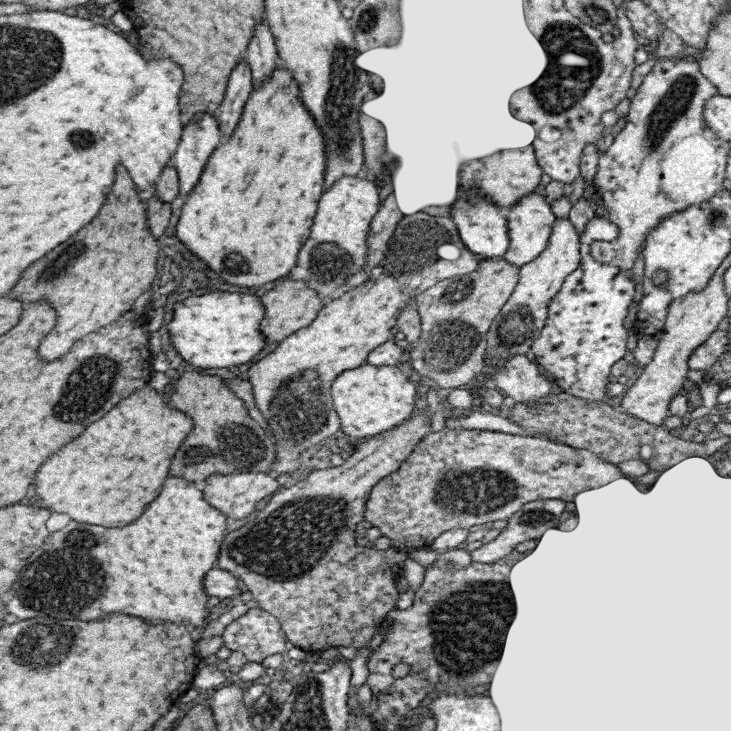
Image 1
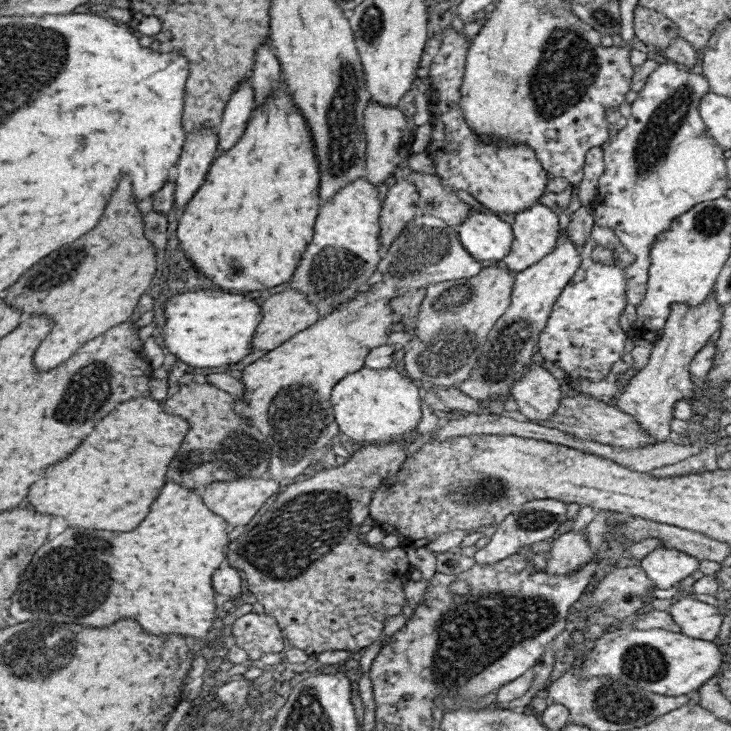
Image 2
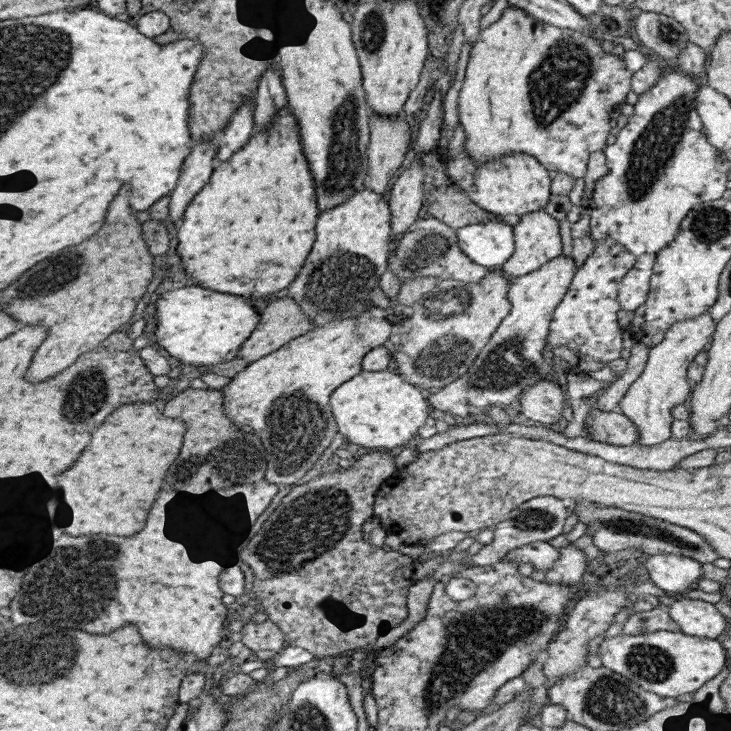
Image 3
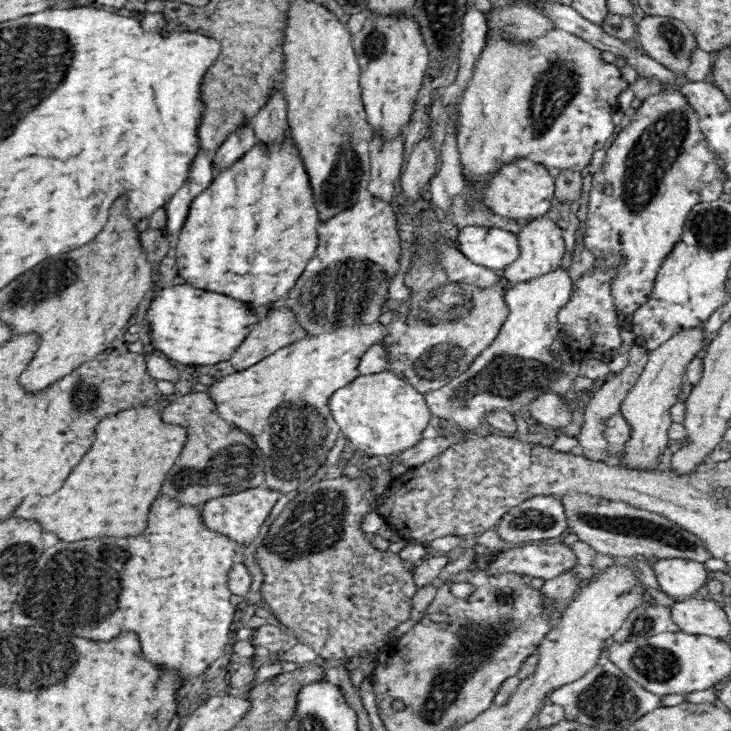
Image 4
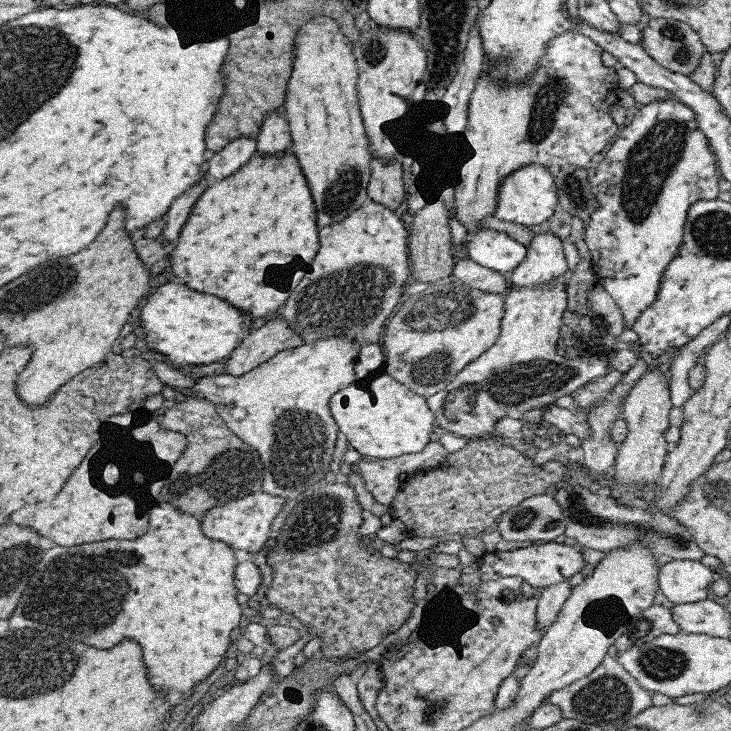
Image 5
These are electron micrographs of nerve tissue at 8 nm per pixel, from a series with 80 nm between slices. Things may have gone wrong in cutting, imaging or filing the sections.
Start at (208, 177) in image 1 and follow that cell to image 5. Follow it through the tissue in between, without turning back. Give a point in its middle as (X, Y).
(251, 238)

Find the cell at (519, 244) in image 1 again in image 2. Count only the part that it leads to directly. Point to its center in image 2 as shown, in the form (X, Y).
(534, 230)

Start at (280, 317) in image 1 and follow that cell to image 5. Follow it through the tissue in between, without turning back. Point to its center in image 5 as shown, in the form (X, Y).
(276, 336)

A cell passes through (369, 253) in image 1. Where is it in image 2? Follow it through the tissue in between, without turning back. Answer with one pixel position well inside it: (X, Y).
(400, 206)

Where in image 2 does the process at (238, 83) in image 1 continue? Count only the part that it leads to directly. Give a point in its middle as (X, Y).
(230, 130)

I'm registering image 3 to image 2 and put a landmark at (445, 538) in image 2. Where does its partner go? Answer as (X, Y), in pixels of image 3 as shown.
(445, 538)

